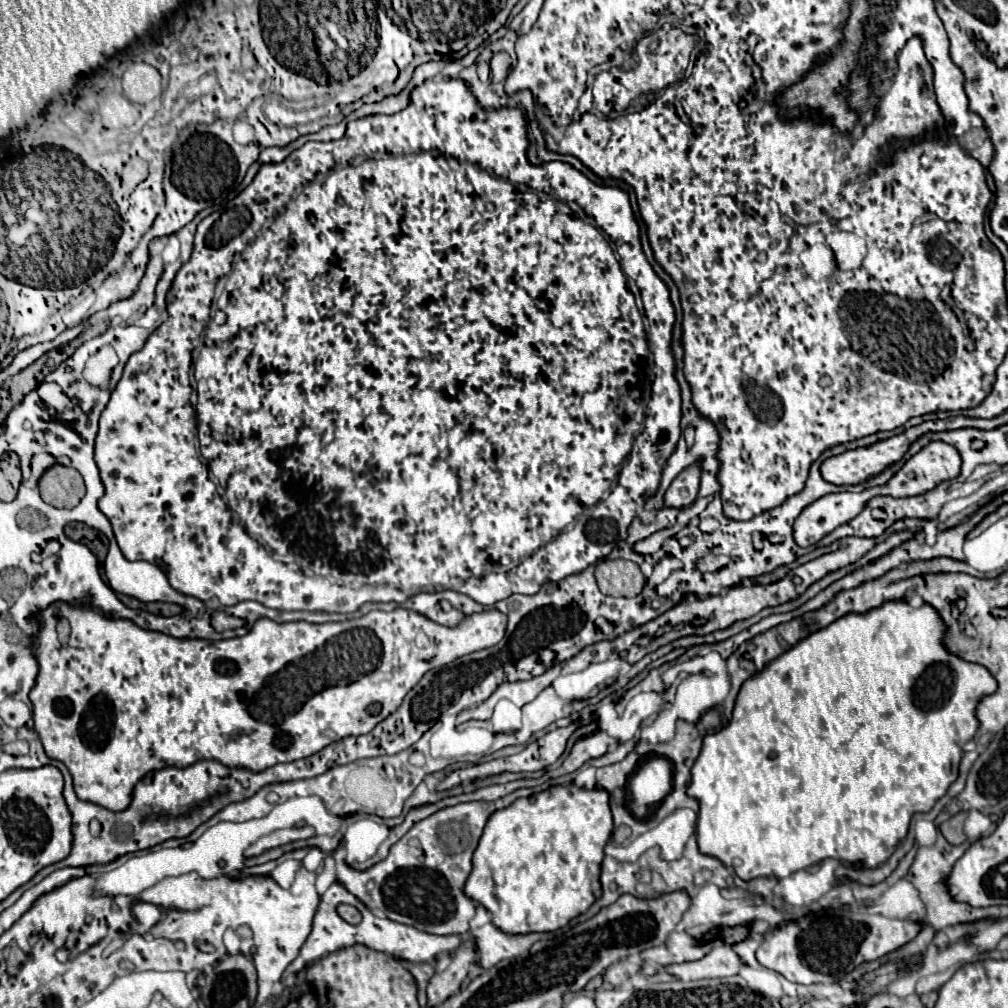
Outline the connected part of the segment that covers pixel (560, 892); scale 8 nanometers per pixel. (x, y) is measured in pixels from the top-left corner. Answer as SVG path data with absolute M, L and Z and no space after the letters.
M551 786L529 798L519 798L511 806L497 810L487 820L479 846L473 854L473 870L465 884L465 894L491 914L491 922L507 934L555 932L573 918L587 912L601 896L599 868L603 848L609 842L613 818L609 794L601 788L585 790L571 786Z

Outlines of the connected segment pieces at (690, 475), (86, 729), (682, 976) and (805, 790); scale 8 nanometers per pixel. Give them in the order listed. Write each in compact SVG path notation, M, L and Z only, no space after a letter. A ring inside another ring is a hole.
M691 464L691 468L685 468L669 486L667 494L665 494L665 504L673 506L673 508L683 508L689 506L699 492L699 476L701 476L701 468L699 464Z
M63 602L51 604L45 612L39 614L41 618L41 630L35 636L35 656L39 662L39 676L37 682L29 694L31 704L33 704L33 720L35 720L35 732L39 734L43 748L51 760L63 762L71 776L73 776L73 786L79 796L79 800L99 804L103 808L123 812L129 808L131 798L133 798L133 788L135 784L145 778L145 774L153 770L161 770L163 766L175 766L175 768L187 768L199 760L217 760L223 766L229 768L247 768L251 772L263 772L279 762L295 762L299 758L307 758L315 752L321 752L325 746L331 742L337 742L347 736L361 736L369 734L379 722L383 722L399 704L403 704L403 696L423 678L425 672L431 669L442 668L452 663L459 656L495 646L501 642L505 636L507 628L507 616L501 614L499 610L487 610L487 612L477 612L471 616L465 616L457 626L445 628L429 618L397 608L393 612L381 612L373 610L361 618L339 622L339 624L309 624L309 622L287 622L287 624L277 624L269 618L261 618L253 624L249 634L241 638L231 638L231 640L219 640L219 642L209 642L209 640L177 640L173 636L161 634L161 632L147 632L135 626L131 620L111 620L103 618L99 612L91 608L73 608ZM67 618L71 632L67 638L67 644L61 646L57 638L57 620Z
M729 944L715 946L711 954L707 954L703 960L697 962L685 962L677 966L669 966L667 972L671 972L677 980L703 980L703 978L725 978L735 976L745 966L745 962L733 952Z
M885 602L883 606L867 614L847 614L835 620L827 628L807 636L797 646L781 654L763 672L749 678L741 686L733 708L733 718L725 728L703 738L703 750L691 768L691 786L687 794L699 802L699 850L705 856L715 856L725 866L733 868L733 872L745 882L763 876L787 878L827 858L835 858L841 864L861 864L865 870L881 866L905 840L911 816L917 812L929 812L933 804L957 780L955 756L961 752L961 746L975 736L979 728L979 722L975 718L975 706L979 704L983 694L991 694L997 690L997 682L987 668L965 662L945 650L941 642L943 632L943 620L929 604L923 604L921 608L911 608L905 602Z

